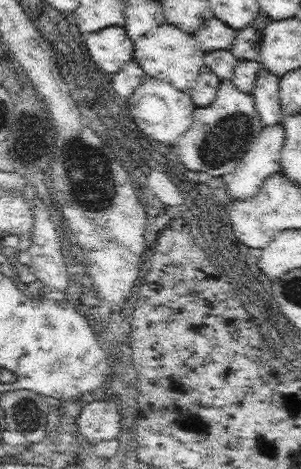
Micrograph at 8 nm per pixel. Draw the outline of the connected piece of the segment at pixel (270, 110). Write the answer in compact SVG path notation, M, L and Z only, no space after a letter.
M262 67L259 69L255 87L251 92L254 97L255 110L260 115L261 123L265 126L279 125L284 122L284 113L279 99L280 78Z

